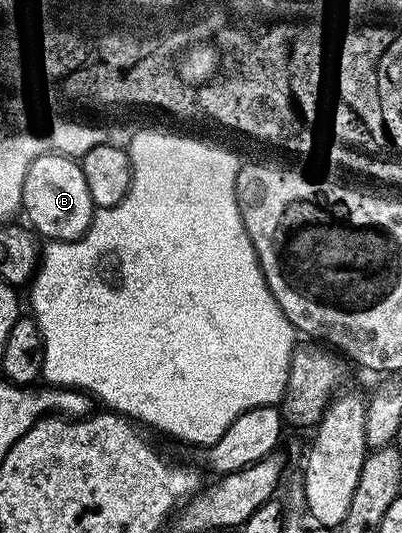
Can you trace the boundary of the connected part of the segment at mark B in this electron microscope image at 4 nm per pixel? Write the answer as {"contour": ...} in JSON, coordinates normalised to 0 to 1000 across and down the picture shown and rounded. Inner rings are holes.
{"contour":[[[117,287],[85,306],[75,306],[75,321],[65,321],[65,336],[55,343],[55,400],[62,400],[67,420],[102,447],[119,452],[189,452],[229,422],[234,386],[224,373],[224,358],[214,353],[214,332],[204,328],[197,300],[157,295],[142,287]]]}

